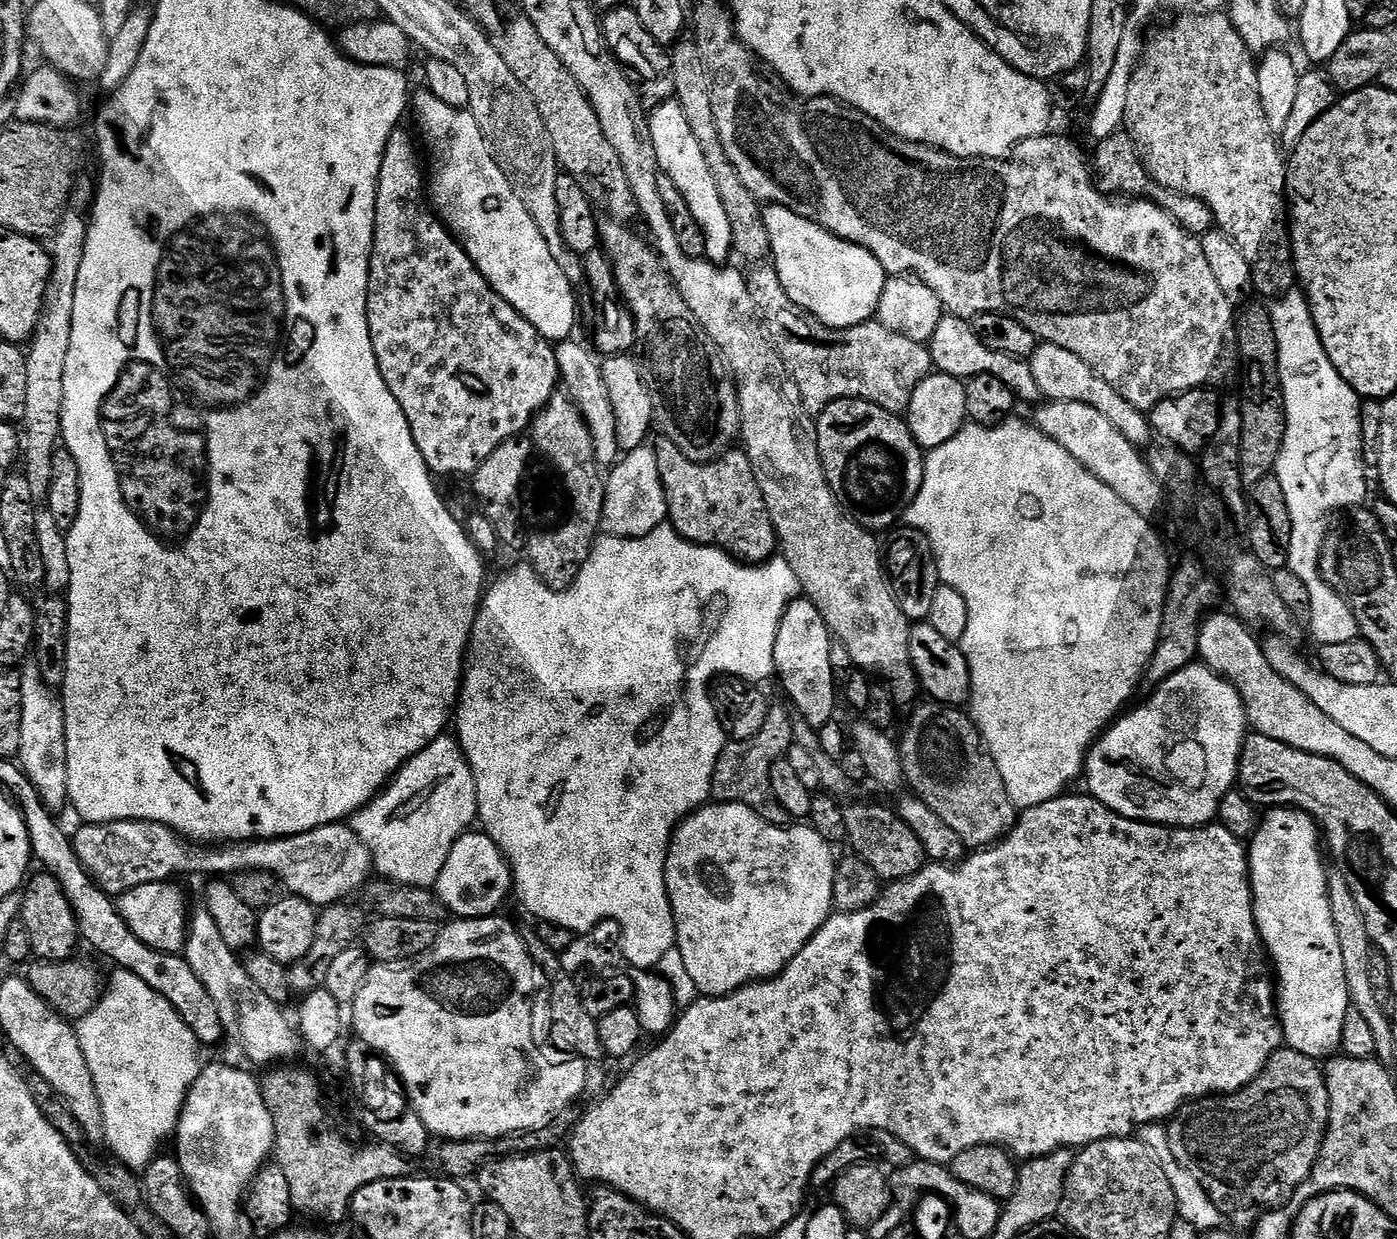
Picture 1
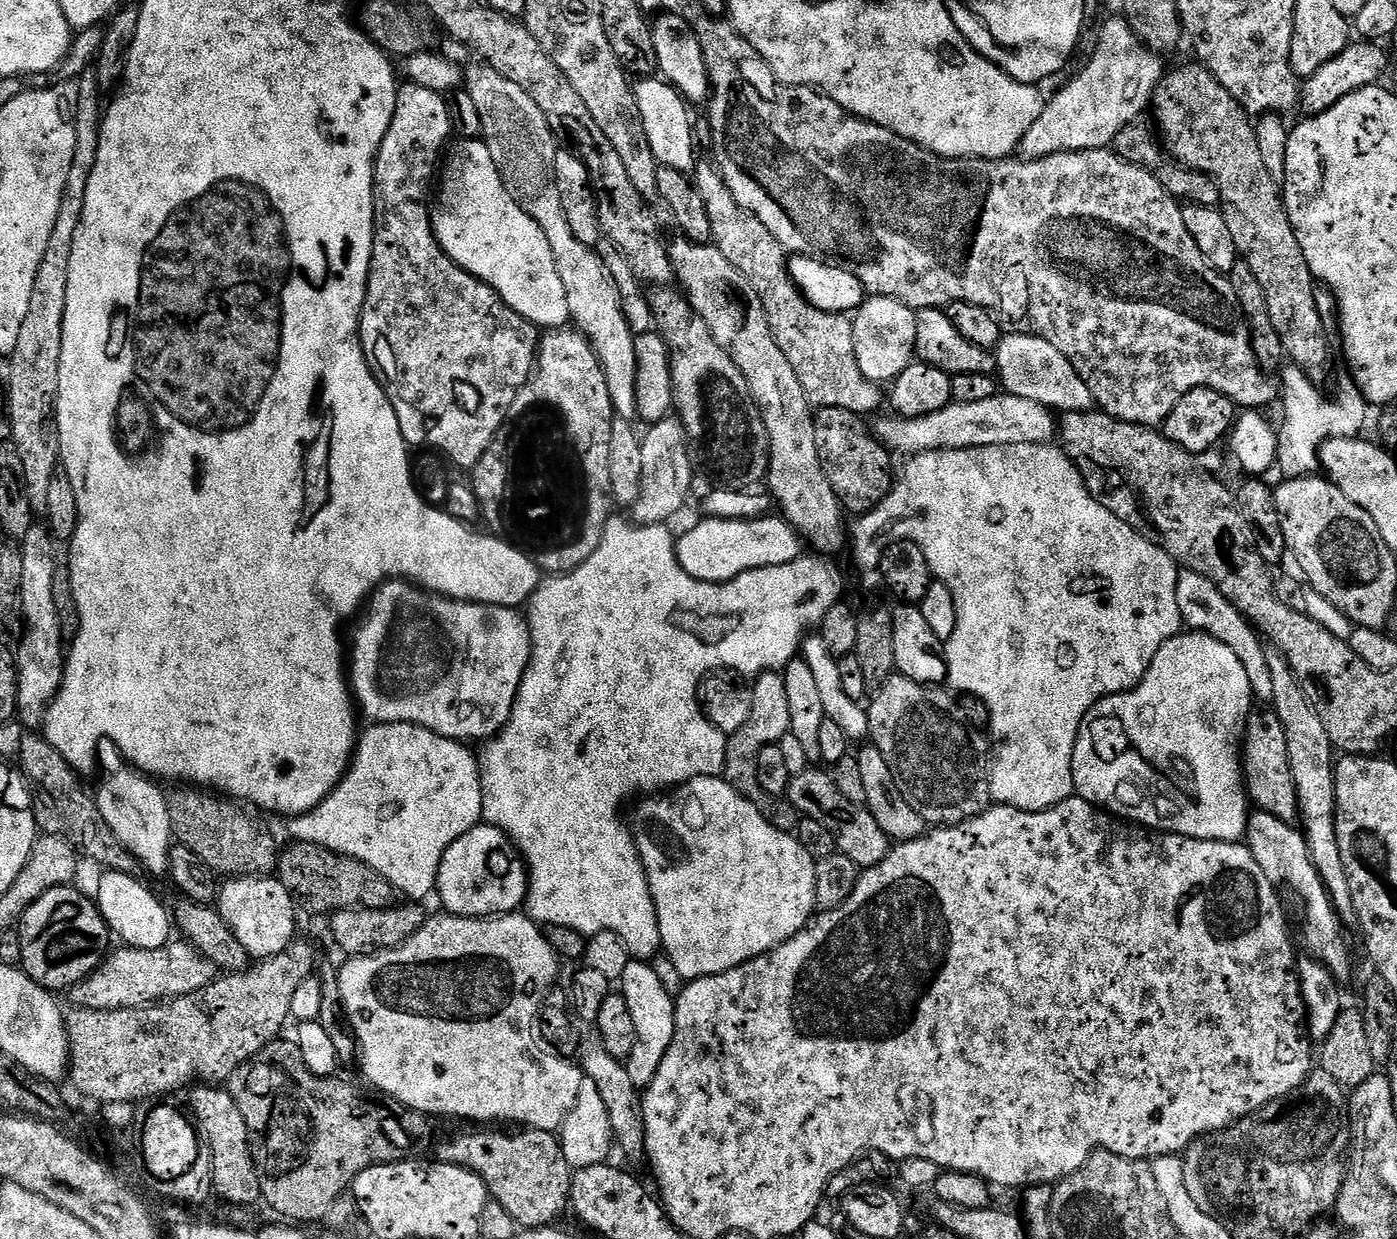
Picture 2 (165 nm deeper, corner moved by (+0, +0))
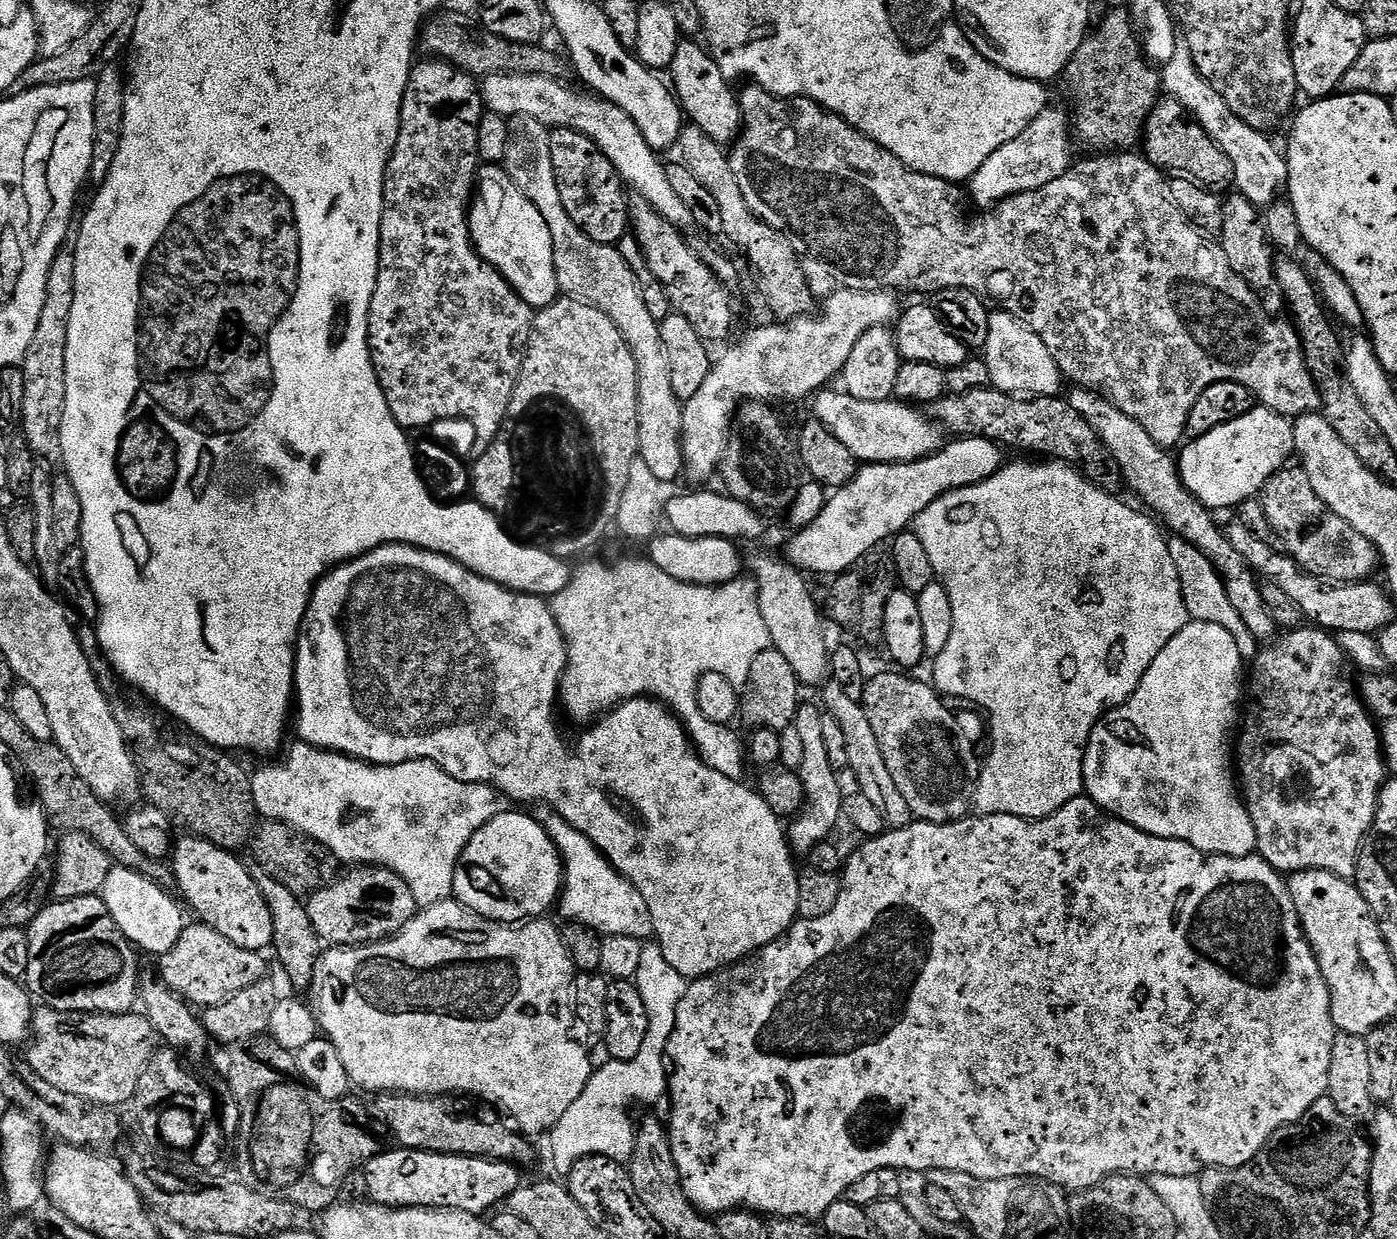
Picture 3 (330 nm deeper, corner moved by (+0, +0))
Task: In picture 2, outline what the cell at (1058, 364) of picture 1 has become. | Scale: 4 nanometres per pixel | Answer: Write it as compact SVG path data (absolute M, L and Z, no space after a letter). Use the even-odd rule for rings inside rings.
M1008 334L1001 339L994 349L996 357L995 375L998 384L1009 396L1030 398L1030 402L1038 402L1042 406L1057 413L1091 412L1094 401L1090 394L1090 386L1082 382L1082 378L1070 366L1070 362L1050 342L1037 336L1021 336Z

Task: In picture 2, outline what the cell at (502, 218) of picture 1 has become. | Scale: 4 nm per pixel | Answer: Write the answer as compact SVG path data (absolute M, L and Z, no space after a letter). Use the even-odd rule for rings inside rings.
M457 139L457 144L451 145L450 151L447 153L446 159L442 164L442 171L438 176L438 184L440 180L440 201L433 203L430 208L432 218L432 229L436 235L436 241L440 243L440 248L450 257L462 270L466 270L470 275L477 276L484 284L489 284L502 298L502 302L506 302L506 306L510 306L510 310L514 310L523 318L535 324L537 329L551 330L554 328L563 328L569 323L568 303L566 302L566 286L562 286L562 278L558 278L558 266L554 262L554 250L550 250L550 242L546 242L546 234L542 234L542 230L538 226L538 222L534 222L530 218L530 214L526 214L526 210L522 210L522 206L518 206L518 202L512 198L512 195L504 189L504 180L498 174L498 166L494 166L494 158L490 158L490 150L485 146L483 139Z

